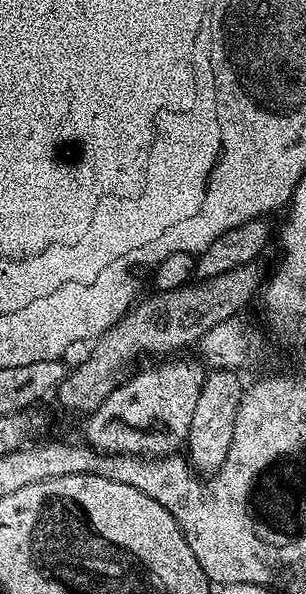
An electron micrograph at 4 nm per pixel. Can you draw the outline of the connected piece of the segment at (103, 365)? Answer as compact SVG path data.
M250 261L208 281L188 283L168 293L155 291L152 297L144 301L142 298L116 325L97 338L90 346L91 354L68 372L57 390L60 407L67 413L95 413L104 399L127 380L132 372L131 364L138 357L146 353L171 355L174 349L194 346L209 327L217 327L217 323L225 323L225 319L240 316L254 297L256 300L265 284L265 272L261 266L259 261Z

